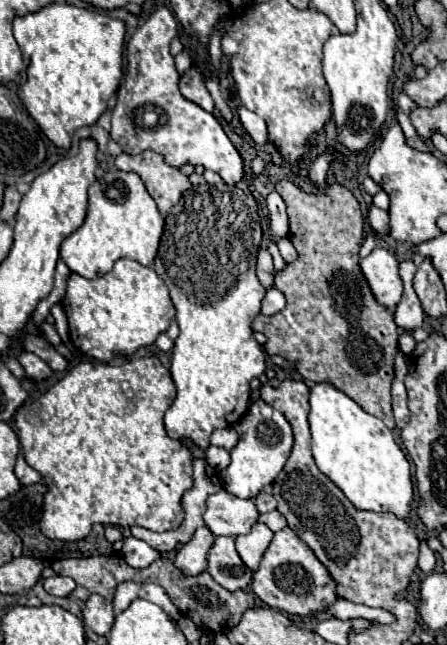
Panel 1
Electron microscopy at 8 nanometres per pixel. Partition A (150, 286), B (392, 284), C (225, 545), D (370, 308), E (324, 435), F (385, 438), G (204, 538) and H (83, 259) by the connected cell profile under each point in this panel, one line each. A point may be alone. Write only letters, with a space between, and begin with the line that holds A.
A
B
C
D
E F
G
H

